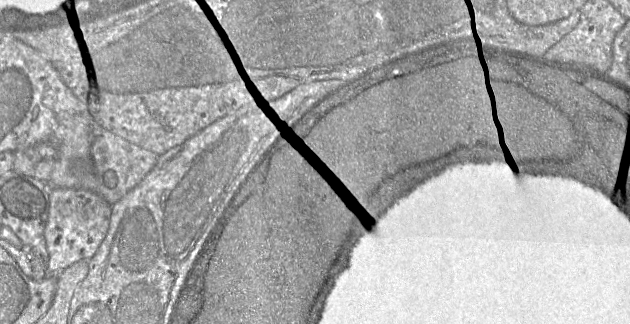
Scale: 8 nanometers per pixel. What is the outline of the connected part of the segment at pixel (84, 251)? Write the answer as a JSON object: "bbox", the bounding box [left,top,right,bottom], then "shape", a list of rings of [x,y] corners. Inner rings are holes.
{"bbox":[43,186,111,276],"shape":[[[49,186],[49,212],[43,236],[48,250],[46,276],[58,275],[71,264],[91,258],[109,226],[111,205],[91,191]]]}

